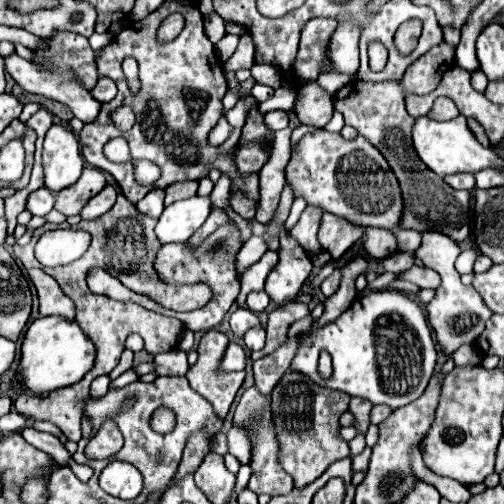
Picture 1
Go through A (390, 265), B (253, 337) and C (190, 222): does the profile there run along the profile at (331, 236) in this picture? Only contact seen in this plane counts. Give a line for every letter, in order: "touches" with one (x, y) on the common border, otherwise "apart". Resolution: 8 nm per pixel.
A: apart
B: apart
C: apart

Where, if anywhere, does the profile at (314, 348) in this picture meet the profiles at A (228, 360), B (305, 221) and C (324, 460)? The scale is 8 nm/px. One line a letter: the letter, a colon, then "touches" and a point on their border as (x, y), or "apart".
A: apart
B: apart
C: touches (318, 384)

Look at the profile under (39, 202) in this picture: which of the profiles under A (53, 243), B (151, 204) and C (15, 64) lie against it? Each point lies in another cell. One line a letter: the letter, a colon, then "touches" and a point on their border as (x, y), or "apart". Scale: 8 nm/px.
A: apart
B: apart
C: apart

